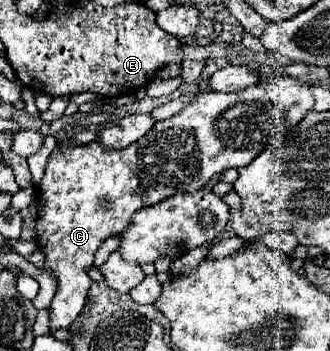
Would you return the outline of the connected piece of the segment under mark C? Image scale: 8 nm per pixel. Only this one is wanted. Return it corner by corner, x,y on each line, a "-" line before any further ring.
274,78
260,80
254,86
248,86
238,92
198,92
190,104
184,106
178,114
160,120
154,128
142,136
138,142
130,144
122,150
106,150
100,142
88,142
70,146
68,142
58,142
52,150
46,172
42,180
34,186
36,198
42,204
36,218
36,244
44,254
44,270
48,270
56,282
56,294
50,306
50,328
68,328
76,316
82,312
88,288
92,286
92,278
88,276
88,268
94,264
94,254
100,244
126,230
132,222
132,216
146,206
158,204
178,192
196,192
204,188
204,184
214,176
222,174
228,168
248,166
262,150
268,136
288,132
302,114
314,108
314,96
306,84
296,78

